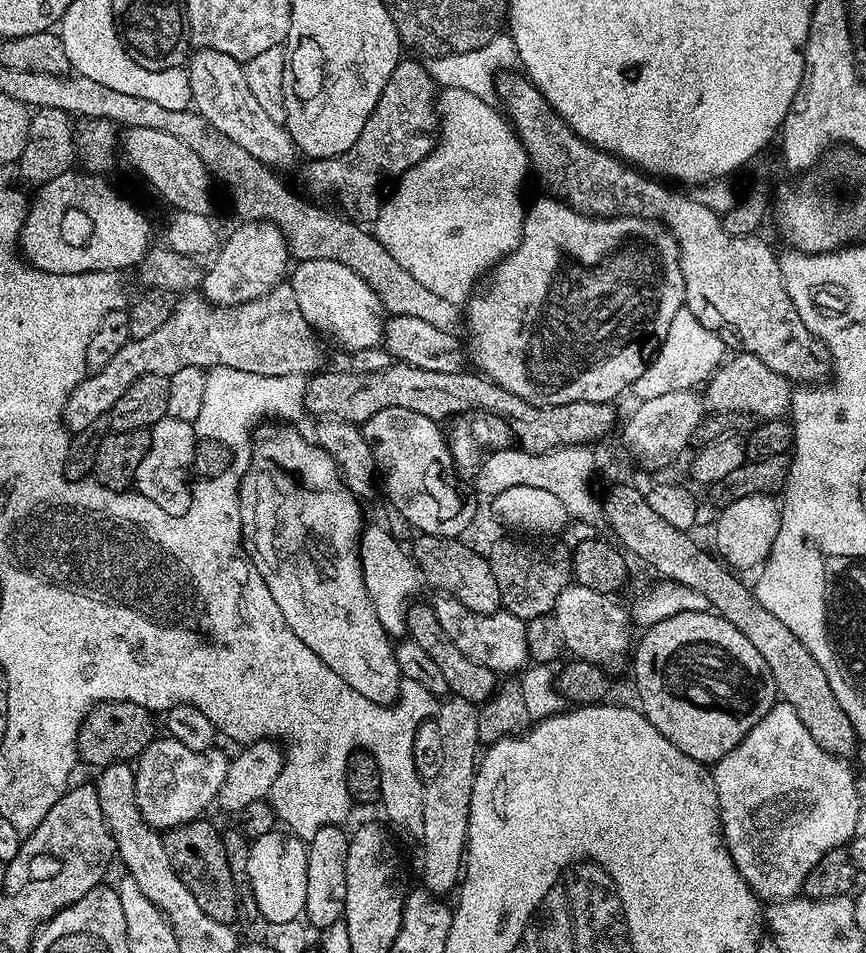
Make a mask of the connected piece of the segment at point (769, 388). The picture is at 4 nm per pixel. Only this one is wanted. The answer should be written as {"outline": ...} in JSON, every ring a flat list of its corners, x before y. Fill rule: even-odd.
{"outline":[[736,354,725,359,712,373,702,392,702,399,713,412,737,412,757,421,779,420,789,415,793,385,782,374,770,370,756,356],[708,388,708,389,707,389]]}

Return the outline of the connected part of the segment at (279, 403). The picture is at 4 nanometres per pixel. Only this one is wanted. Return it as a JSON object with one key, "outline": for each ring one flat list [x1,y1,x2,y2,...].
{"outline":[[218,366,208,372,206,378,206,390,202,394,202,410,198,414,196,423,197,437,201,440,217,440,227,442,232,447,233,453,240,448,249,448,254,434,252,432,252,419,259,412,280,412,287,404,299,405,304,399,305,381,290,376,263,376,262,374,250,374,242,370,230,370,226,366]]}

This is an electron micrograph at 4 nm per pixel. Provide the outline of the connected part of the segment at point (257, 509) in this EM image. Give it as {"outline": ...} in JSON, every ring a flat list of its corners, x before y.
{"outline":[[268,428,251,445,252,461,240,483,240,538,244,553,262,574,266,590,278,602,286,626,314,650,358,694,375,704,395,704,401,674,396,649,388,631,378,622,360,565,360,537,366,520,360,517,361,501,344,485,340,467,326,450,311,439,303,440,292,428]]}

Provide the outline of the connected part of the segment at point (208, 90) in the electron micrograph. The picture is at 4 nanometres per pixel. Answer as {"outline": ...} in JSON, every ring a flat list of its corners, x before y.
{"outline":[[200,48,195,52,187,67,195,111,206,118,217,133,234,142,236,146,241,146,242,150,246,150,251,157,258,158,266,167,273,170,290,167,296,156,298,157,298,149,287,128,271,120,252,96,243,63,212,48]]}

